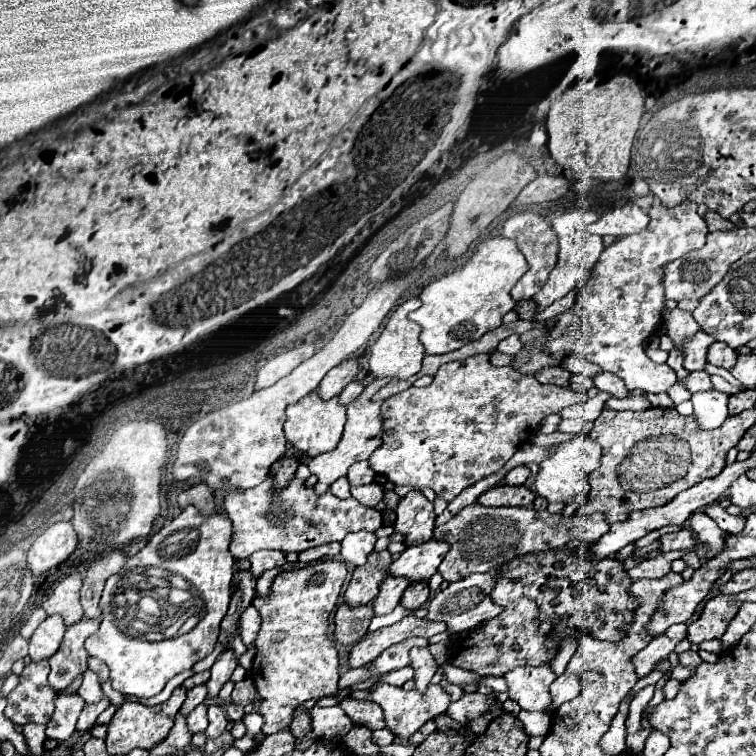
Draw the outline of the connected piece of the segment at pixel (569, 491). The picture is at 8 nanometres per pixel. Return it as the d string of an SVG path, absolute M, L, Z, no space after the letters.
M576 435L570 441L558 443L552 457L540 463L540 471L536 475L536 493L544 497L548 503L568 503L588 485L588 475L600 463L600 445L588 435Z

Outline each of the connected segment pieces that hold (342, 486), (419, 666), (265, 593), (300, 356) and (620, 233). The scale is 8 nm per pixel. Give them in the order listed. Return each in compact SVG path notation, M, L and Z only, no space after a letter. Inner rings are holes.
M340 477L338 481L332 483L330 491L332 491L336 497L340 497L340 499L348 499L348 497L350 497L350 485L348 485L348 479L346 479L346 477Z
M414 647L414 649L410 651L410 659L412 659L412 667L414 667L414 671L416 671L416 675L414 675L416 689L418 689L420 693L424 693L426 687L428 687L428 683L430 683L430 679L432 679L434 673L436 673L438 665L436 665L432 653L428 651L428 647L422 647L422 649Z
M274 567L274 569L268 569L268 571L264 571L260 577L258 577L258 581L256 581L256 593L258 593L258 597L270 597L270 587L272 587L272 581L274 581L274 577L280 573L282 569L278 569L278 567Z
M300 345L300 347L288 349L284 353L272 357L270 361L266 361L264 367L260 367L258 379L256 379L256 389L262 389L262 387L276 383L282 375L288 375L298 363L310 359L314 353L316 353L314 345Z
M628 203L624 207L618 207L606 215L602 215L596 223L590 225L590 233L596 235L614 235L614 237L626 237L640 233L648 227L650 217L646 211L642 211L636 203Z

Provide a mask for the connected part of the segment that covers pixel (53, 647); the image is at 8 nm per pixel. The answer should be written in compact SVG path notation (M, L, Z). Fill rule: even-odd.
M58 615L46 617L30 637L30 653L28 653L30 659L32 661L50 659L58 651L64 633L66 633L66 625Z

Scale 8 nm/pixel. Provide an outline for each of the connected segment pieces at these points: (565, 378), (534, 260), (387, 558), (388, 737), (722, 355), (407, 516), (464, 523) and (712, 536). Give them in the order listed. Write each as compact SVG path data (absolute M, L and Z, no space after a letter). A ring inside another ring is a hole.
M544 369L542 373L536 373L538 381L544 381L544 383L552 383L552 385L558 385L558 387L568 387L570 385L570 379L572 379L572 373L566 371L566 369Z
M526 211L526 213L518 213L518 215L512 215L506 223L504 223L504 229L502 229L502 235L504 237L510 237L516 241L518 249L522 251L524 259L528 261L530 269L520 277L520 281L514 285L512 289L512 297L514 301L520 301L520 299L530 299L536 295L536 291L544 285L548 273L554 269L556 265L556 255L558 255L558 241L554 237L554 231L552 227L546 223L544 217L540 217L538 213L532 213L532 211Z
M390 551L370 553L368 561L362 567L356 567L352 579L344 591L344 601L348 605L368 605L376 595L380 585L384 583L386 569L392 563Z
M387 728L374 730L372 732L372 741L380 747L385 747L393 743L394 735Z
M718 341L712 343L710 349L708 349L708 361L710 361L712 365L724 367L724 369L732 369L734 363L736 363L736 357L738 357L736 349L726 347L726 345L718 343Z
M410 491L400 499L396 507L394 531L402 533L406 545L420 545L432 539L434 529L434 509L432 503L418 491Z
M472 503L448 523L434 529L434 537L450 545L438 573L444 581L454 583L472 573L496 569L516 557L546 553L550 549L568 549L570 545L578 545L582 541L594 543L598 537L602 537L602 533L606 533L606 529L608 525L600 513L584 517L580 511L576 511L572 517L564 517L550 515L548 511L536 511L532 507L484 507L480 503Z
M702 511L694 513L690 517L690 527L692 527L698 543L704 545L708 557L714 557L714 555L724 551L726 541L722 537L722 529L706 513L702 513Z

